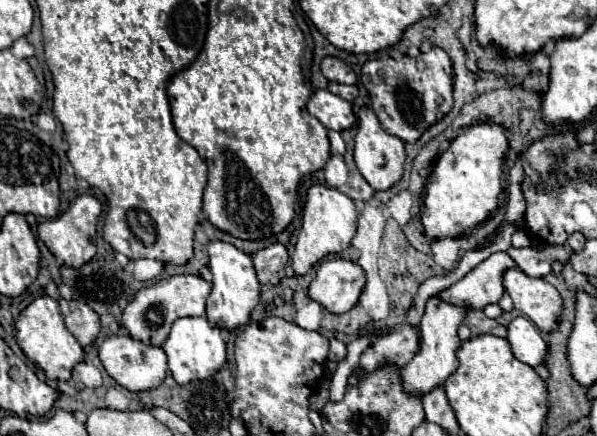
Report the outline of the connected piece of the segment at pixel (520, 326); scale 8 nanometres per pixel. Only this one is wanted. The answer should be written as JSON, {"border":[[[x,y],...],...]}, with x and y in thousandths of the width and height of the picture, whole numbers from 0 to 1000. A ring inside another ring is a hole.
{"border":[[[868,725],[851,743],[851,771],[848,780],[858,794],[858,812],[884,835],[884,839],[901,839],[915,821],[915,789],[905,771],[905,757],[898,752],[894,739]]]}

